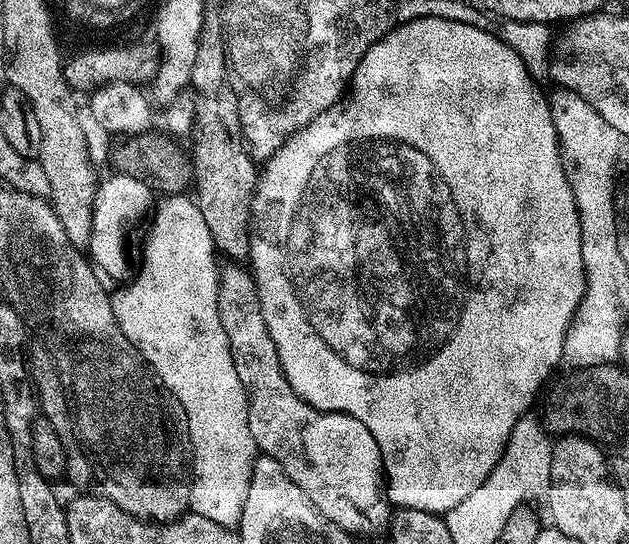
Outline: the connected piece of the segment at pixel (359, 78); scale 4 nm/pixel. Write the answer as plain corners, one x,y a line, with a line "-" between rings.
423,17
423,18
422,18
422,19
416,19
416,20
415,20
415,21
409,21
409,22
407,22
407,23
403,23
403,22
398,22
398,23
397,23
397,24
396,24
396,26
394,26
394,28
393,28
393,30
391,30
391,31
388,31
388,32
387,32
387,34
386,34
386,35
384,35
384,37
383,37
383,38
381,38
381,40
380,40
380,41
378,41
378,42
377,42
377,43
376,43
376,44
375,44
375,45
371,45
371,49
367,49
367,53
363,53
363,61
359,61
359,65
358,65
358,66
357,66
357,72
355,72
355,73
354,73
354,75
353,75
353,82
352,82
352,83
350,83
350,84
349,84
349,86
348,86
348,88
347,88
347,94
346,94
346,95
345,95
345,96
344,96
344,98
342,98
342,100
341,100
341,102
339,102
339,103
336,103
336,105
334,105
334,106
333,106
333,107
329,107
329,108
327,108
327,110
326,110
326,111
325,111
325,112
324,112
324,113
322,113
322,115
320,115
320,116
319,116
319,117
317,117
317,118
316,118
316,119
315,119
315,121
311,121
311,122
310,122
310,123
309,123
309,124
307,124
307,126
305,126
305,128
304,128
304,129
302,129
302,131
297,131
297,132
296,132
296,134
294,134
294,135
293,135
293,136
292,136
292,138
290,138
290,139
289,139
289,140
288,140
288,142
286,142
286,143
285,143
285,144
284,144
284,146
282,146
282,147
281,147
281,148
280,148
280,150
278,150
278,151
277,151
277,152
275,152
275,153
274,153
274,154
273,154
273,157
272,157
272,159
270,159
270,160
268,160
268,162
266,162
266,163
265,163
265,164
264,164
264,167
263,167
263,170
262,170
262,171
261,171
261,172
260,172
260,175
259,175
259,178
258,178
258,181
257,181
257,195
256,195
256,197
255,197
255,198
253,198
253,226
252,226
252,228
251,228
251,234
250,234
250,237
249,237
249,257
248,257
248,260
247,260
247,263
248,263
248,266
249,266
249,265
251,265
251,266
253,266
253,269
251,269
251,276
252,276
252,279
253,279
253,280
254,280
254,281
255,281
255,285
256,285
256,286
257,286
257,296
258,296
258,297
259,297
259,305
260,305
260,306
261,306
261,312
262,312
262,313
263,313
263,321
267,321
267,333
271,333
271,341
275,341
275,349
276,349
276,350
277,350
277,352
278,352
278,353
279,353
279,365
283,365
283,373
284,373
284,374
285,374
285,376
286,376
286,377
287,377
287,381
288,381
288,382
289,382
289,384
290,384
290,385
291,385
291,389
295,389
295,393
296,393
296,394
297,394
297,396
298,396
298,397
300,397
300,398
301,398
301,399
302,399
302,400
303,400
303,401
307,401
307,402
308,402
308,403
309,403
309,404
311,404
311,406
313,406
313,407
314,407
314,408
315,408
315,410
317,410
317,411
324,411
324,412
326,412
326,413
336,413
336,414
339,414
339,415
350,415
350,416
351,416
351,417
353,417
353,418
355,418
355,419
357,419
357,420
359,420
359,421
360,421
360,423
362,423
362,424
363,424
363,425
365,425
365,426
366,426
366,427
367,427
367,429
368,429
368,430
369,430
369,432
370,432
370,433
371,433
371,437
373,437
373,438
374,438
374,439
375,439
375,445
377,445
377,446
378,446
378,447
379,447
379,453
380,453
380,454
381,454
381,466
382,466
382,468
383,468
383,490
384,490
384,492
385,492
385,497
386,497
386,499
388,499
388,500
389,500
389,502
390,502
390,504
392,504
392,506
393,506
393,507
394,507
394,508
397,508
397,509
400,509
400,508
402,508
402,507
406,507
406,508
407,508
407,509
423,509
423,510
424,510
424,511
430,511
430,513
431,513
431,514
432,514
432,515
440,515
440,516
444,516
444,514
445,514
445,512
446,512
446,511
450,511
450,510
451,510
451,509
455,509
455,505
459,505
459,501
464,501
464,499
466,499
466,498
467,498
467,496
469,496
469,494
470,494
470,493
475,493
475,489
479,489
479,485
483,485
483,481
487,481
487,477
488,477
488,476
489,476
489,474
490,474
490,473
491,473
491,469
495,469
495,465
496,465
496,464
497,464
497,462
498,462
498,461
499,461
499,457
500,457
500,456
501,456
501,454
502,454
502,453
503,453
503,449
504,449
504,448
505,448
505,446
506,446
506,445
507,445
507,441
508,441
508,440
509,440
509,434
510,434
510,433
511,433
511,429
512,429
512,428
513,428
513,426
514,426
514,425
515,425
515,421
519,421
519,420
520,420
520,419
521,419
521,416
522,416
522,415
524,415
524,414
526,414
526,412
528,412
528,411
529,411
529,410
530,410
530,408
532,408
532,407
529,407
529,406
531,406
531,405
532,405
532,403
533,403
533,398
535,398
535,397
536,397
536,395
537,395
537,390
539,390
539,389
540,389
540,387
541,387
541,386
543,386
543,387
542,387
542,388
544,388
544,387
545,387
545,386
546,386
546,383
545,383
545,378
547,378
547,377
548,377
548,375
549,375
549,374
551,374
551,373
552,373
552,371
553,371
553,370
555,370
555,369
556,369
556,367
557,367
557,363
558,363
558,364
560,364
560,363
561,363
561,362
562,362
562,357
561,357
561,354
562,354
562,353
563,353
563,341
564,341
564,340
565,340
565,338
566,338
566,337
567,337
567,333
568,333
568,332
569,332
569,326
570,326
570,324
571,324
571,323
572,323
572,321
573,321
573,319
574,319
574,316
575,316
575,315
576,315
576,314
577,314
577,307
578,307
578,306
580,306
580,304
581,304
581,303
582,303
582,302
583,302
583,300
584,300
584,298
585,298
585,265
584,265
584,263
583,263
583,253
582,253
582,252
581,252
581,221
580,221
580,219
579,219
579,209
578,209
578,208
577,208
577,206
576,206
576,205
575,205
575,193
571,193
571,185
570,185
570,184
569,184
569,182
568,182
568,181
567,181
567,173
566,173
566,172
565,172
565,165
564,165
564,163
563,163
563,161
562,161
562,160
561,160
561,146
560,146
560,144
558,144
558,143
557,143
557,134
556,134
556,133
555,133
555,125
554,125
554,124
553,124
553,118
552,118
552,117
551,117
551,109
550,109
550,108
549,108
549,101
550,101
550,96
549,96
549,95
548,95
548,94
546,94
546,95
544,95
544,93
543,93
543,92
541,92
541,87
540,87
540,85
539,85
539,84
537,84
537,83
533,83
533,79
532,79
532,77
531,77
531,76
529,76
529,75
532,75
532,74
531,74
531,68
529,68
529,66
527,66
527,64
525,64
525,63
524,63
524,61
522,61
522,60
521,60
521,58
520,58
520,57
519,57
519,53
515,53
515,49
511,49
511,45
507,45
507,44
506,44
506,43
504,43
504,42
503,42
503,41
502,41
502,40
501,40
501,36
500,36
500,34
497,34
497,33
494,33
494,32
493,32
493,35
492,35
492,33
491,33
491,32
489,32
489,31
484,31
484,29
483,29
483,28
481,28
481,27
477,27
477,26
478,26
478,24
477,24
477,23
476,23
476,22
471,22
471,23
464,23
464,22
463,22
463,21
459,21
459,20
458,20
458,19
444,19
444,18
443,18
443,17

